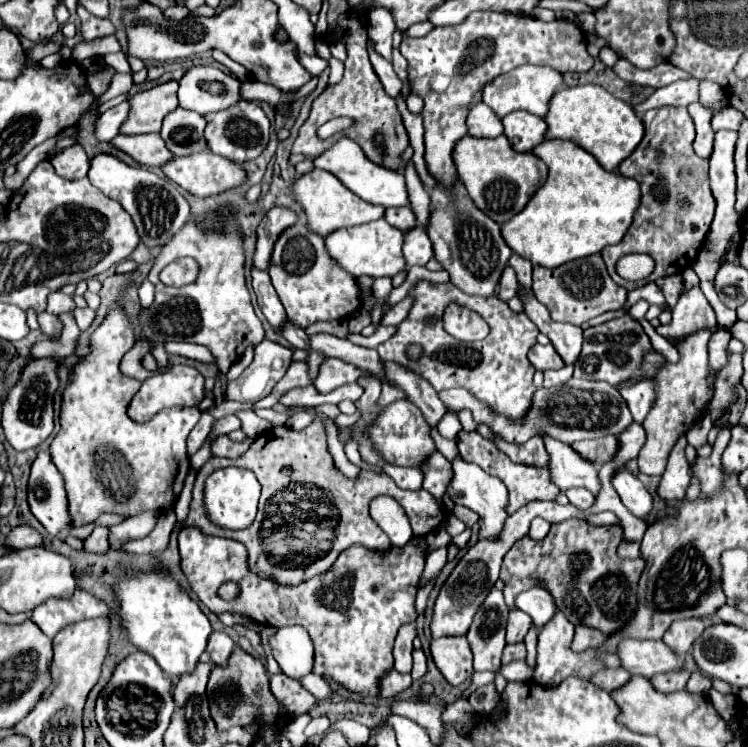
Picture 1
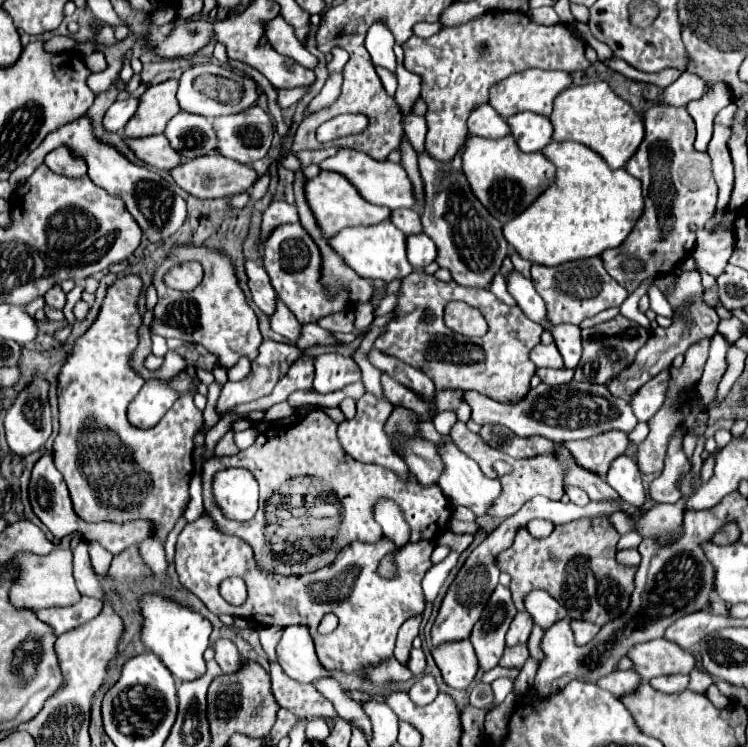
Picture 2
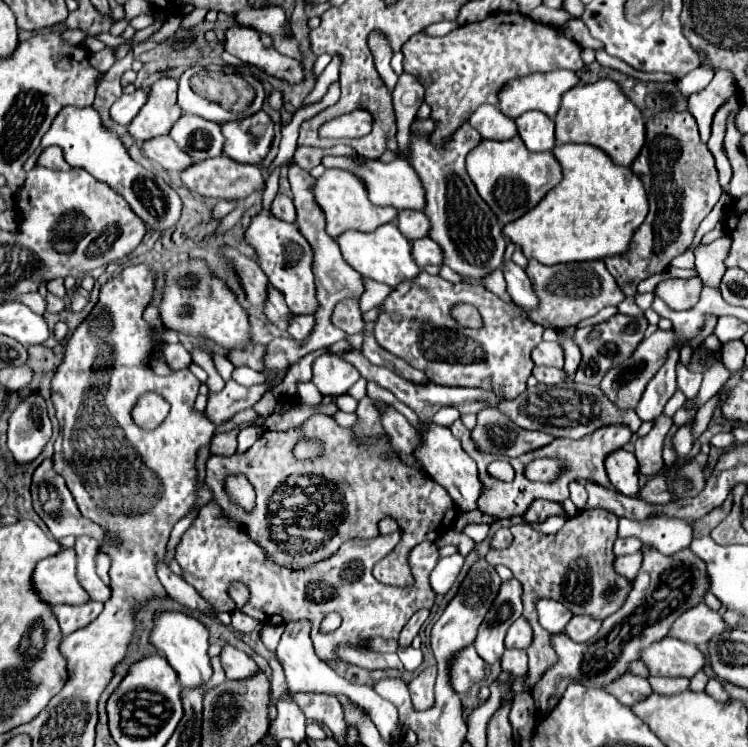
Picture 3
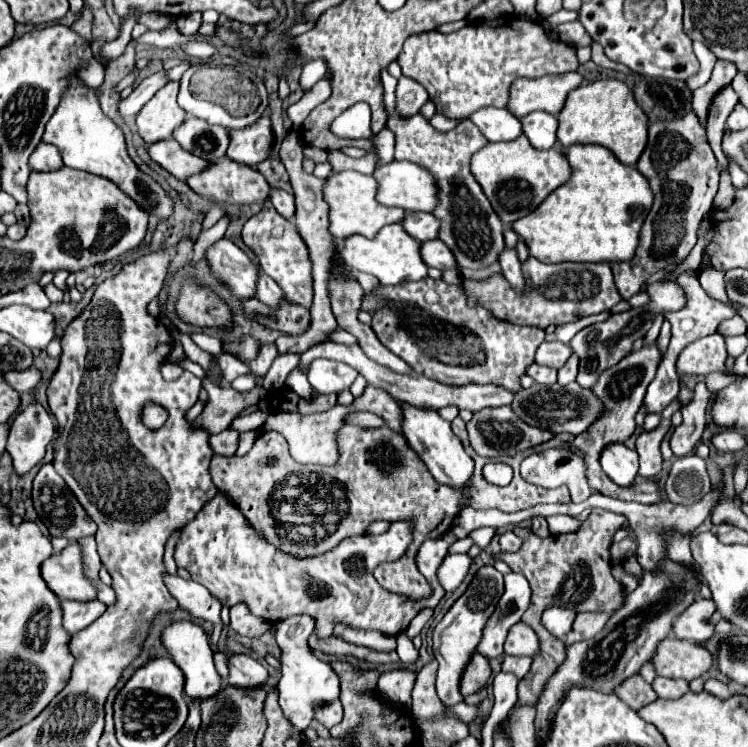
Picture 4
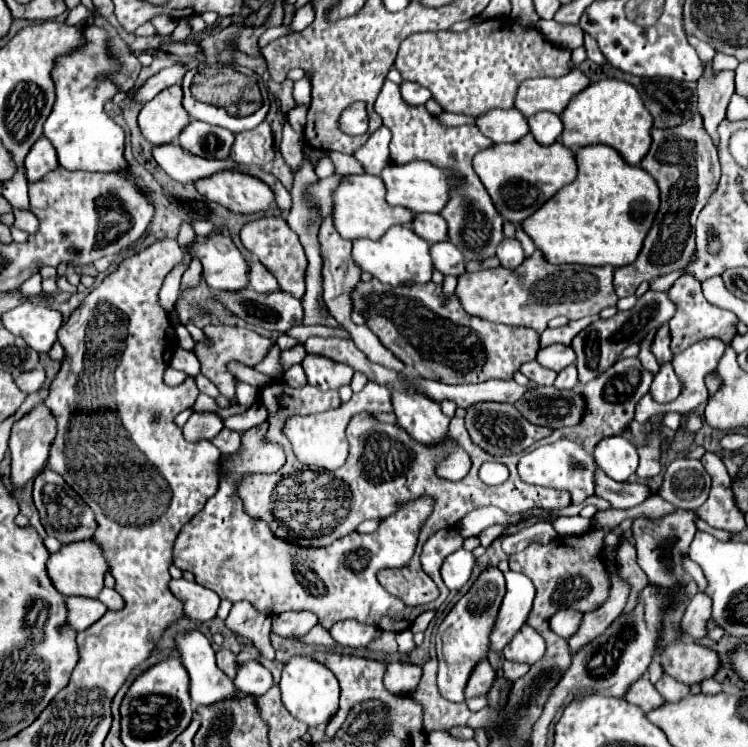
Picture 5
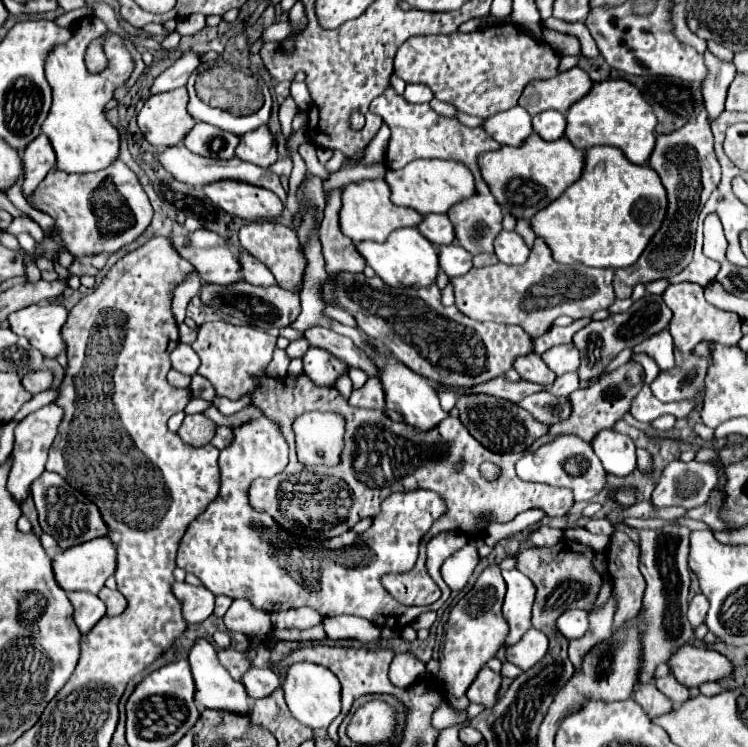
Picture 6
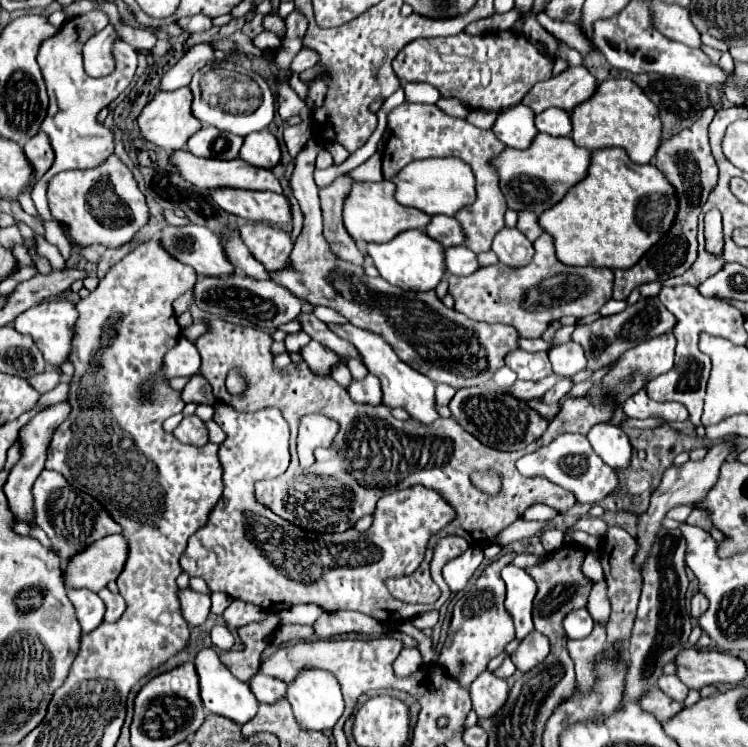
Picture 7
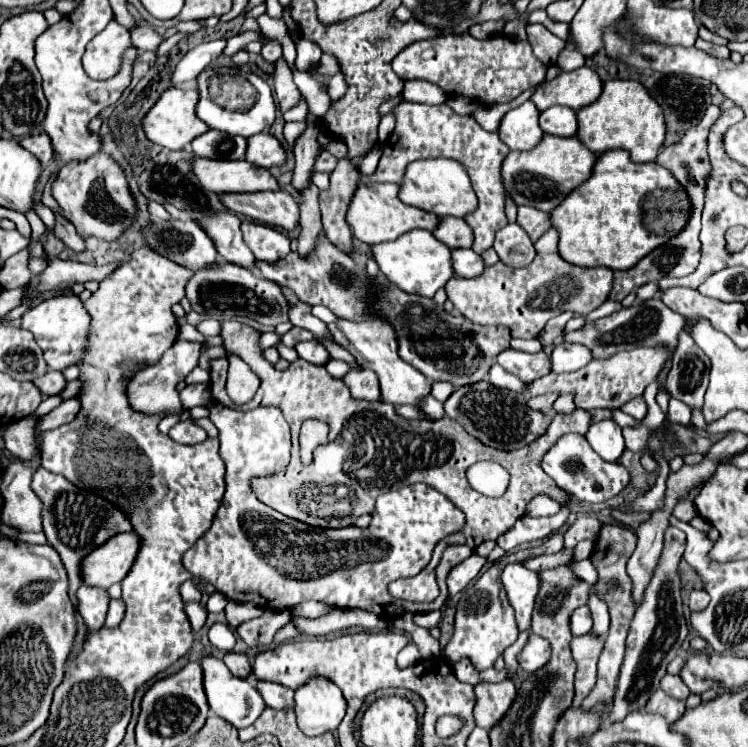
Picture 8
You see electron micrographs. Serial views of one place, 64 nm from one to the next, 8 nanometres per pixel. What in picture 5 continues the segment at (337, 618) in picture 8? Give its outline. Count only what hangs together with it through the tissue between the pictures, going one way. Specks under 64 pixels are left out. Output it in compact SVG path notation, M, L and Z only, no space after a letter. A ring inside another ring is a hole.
M342 620L336 626L332 626L330 630L332 638L342 644L342 646L350 647L366 647L367 644L377 639L380 631L373 626L364 626L356 620Z

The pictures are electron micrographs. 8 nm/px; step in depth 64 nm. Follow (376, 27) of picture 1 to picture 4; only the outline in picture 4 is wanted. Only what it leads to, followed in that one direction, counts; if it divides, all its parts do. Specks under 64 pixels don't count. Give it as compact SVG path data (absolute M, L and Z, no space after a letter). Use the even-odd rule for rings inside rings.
M386 68L380 72L382 84L386 90L386 110L390 114L388 128L396 134L396 160L408 160L414 162L426 170L436 180L438 188L438 204L434 208L434 216L440 220L440 232L438 240L448 244L448 248L454 254L454 260L458 268L472 268L482 270L490 264L498 262L502 250L504 250L504 236L502 236L502 224L492 206L488 204L488 198L484 196L482 188L476 184L474 176L470 174L470 156L478 152L478 148L484 148L488 140L480 134L480 130L470 122L462 120L454 130L450 132L436 132L426 118L416 114L414 118L402 120L394 112L394 76L388 74Z

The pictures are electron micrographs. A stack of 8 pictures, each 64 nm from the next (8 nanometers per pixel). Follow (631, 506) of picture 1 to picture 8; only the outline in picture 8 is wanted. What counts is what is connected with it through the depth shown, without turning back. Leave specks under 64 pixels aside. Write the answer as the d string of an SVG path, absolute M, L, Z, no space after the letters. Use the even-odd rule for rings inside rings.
M614 420L594 422L586 432L586 440L608 462L618 462L626 450L622 428Z

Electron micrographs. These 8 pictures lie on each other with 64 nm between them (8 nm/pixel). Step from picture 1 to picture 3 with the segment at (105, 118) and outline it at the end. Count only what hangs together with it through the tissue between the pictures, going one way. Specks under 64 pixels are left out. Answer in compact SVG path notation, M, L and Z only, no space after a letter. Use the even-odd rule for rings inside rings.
M138 88L134 94L122 94L122 98L112 104L112 108L110 108L110 118L112 118L116 124L128 126L128 124L132 122L132 118L138 114L138 110L144 106L146 96L148 96L148 88L146 88L146 90L140 90L140 88Z

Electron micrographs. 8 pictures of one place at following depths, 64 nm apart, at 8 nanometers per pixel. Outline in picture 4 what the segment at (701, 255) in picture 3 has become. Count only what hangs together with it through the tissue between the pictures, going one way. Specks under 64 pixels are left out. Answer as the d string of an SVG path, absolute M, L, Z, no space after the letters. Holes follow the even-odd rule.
M700 262L698 280L700 280L702 288L704 288L710 296L714 296L716 300L724 300L724 302L730 304L730 300L728 300L728 296L726 296L726 292L724 292L724 280L722 280L722 278L724 278L724 272L714 270L710 264L704 266L704 262Z

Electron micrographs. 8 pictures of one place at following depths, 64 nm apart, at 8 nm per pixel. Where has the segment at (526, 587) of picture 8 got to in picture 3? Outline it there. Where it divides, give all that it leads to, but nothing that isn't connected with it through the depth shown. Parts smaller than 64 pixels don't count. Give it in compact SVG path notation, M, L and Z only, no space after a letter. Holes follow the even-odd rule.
M508 580L502 582L500 592L490 606L484 622L478 628L478 636L474 640L474 648L486 664L494 664L504 654L504 636L514 620L522 616L520 602L520 582Z

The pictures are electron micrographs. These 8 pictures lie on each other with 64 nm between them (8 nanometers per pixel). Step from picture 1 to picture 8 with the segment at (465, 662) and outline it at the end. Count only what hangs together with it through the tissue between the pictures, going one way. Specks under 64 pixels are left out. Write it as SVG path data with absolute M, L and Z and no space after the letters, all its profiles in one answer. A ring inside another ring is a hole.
M504 680L498 684L480 682L474 686L476 706L474 706L474 720L480 728L490 728L500 720L508 704L512 704L512 696L516 696L516 686L512 680Z

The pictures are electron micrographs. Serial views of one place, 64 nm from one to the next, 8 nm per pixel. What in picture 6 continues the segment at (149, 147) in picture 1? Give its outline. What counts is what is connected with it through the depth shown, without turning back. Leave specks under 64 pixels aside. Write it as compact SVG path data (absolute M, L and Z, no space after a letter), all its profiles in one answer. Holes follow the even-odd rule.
M176 144L176 146L170 146L170 148L162 150L162 152L158 154L158 160L160 160L160 164L162 164L178 182L184 182L184 184L204 186L204 184L210 184L210 182L216 182L216 180L222 180L222 178L232 178L232 180L242 178L242 180L248 182L248 184L256 184L256 186L262 186L262 188L272 190L282 202L286 202L286 190L282 188L280 178L278 178L276 174L272 174L268 168L260 168L260 166L242 162L242 160L238 160L238 158L212 160L212 158L204 158L204 156L198 156L198 154L188 152L188 148L186 148L184 144Z

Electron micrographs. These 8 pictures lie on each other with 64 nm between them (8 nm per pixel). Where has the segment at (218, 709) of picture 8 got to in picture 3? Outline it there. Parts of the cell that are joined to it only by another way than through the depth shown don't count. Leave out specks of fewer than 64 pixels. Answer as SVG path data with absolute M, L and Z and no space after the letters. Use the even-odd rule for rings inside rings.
M164 610L164 612L154 612L154 628L150 632L150 644L168 660L168 664L176 670L178 680L182 684L182 688L194 688L204 684L210 674L210 662L208 662L208 628L182 612L172 612L172 610Z

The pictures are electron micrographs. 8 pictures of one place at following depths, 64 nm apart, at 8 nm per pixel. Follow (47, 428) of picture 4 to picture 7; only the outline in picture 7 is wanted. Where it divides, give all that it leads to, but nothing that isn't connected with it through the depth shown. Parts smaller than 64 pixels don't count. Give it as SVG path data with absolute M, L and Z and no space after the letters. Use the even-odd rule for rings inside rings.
M66 402L54 404L54 406L48 406L42 412L38 412L26 426L20 428L18 442L20 442L20 454L22 456L14 464L14 468L10 470L8 482L4 486L4 492L6 492L6 498L8 498L10 510L14 512L16 520L30 522L34 518L34 502L32 502L32 492L30 490L32 490L32 484L36 482L36 478L40 476L40 472L44 470L44 462L46 462L46 454L48 454L48 446L50 446L52 434L66 420L68 414L70 414L70 404L66 404Z

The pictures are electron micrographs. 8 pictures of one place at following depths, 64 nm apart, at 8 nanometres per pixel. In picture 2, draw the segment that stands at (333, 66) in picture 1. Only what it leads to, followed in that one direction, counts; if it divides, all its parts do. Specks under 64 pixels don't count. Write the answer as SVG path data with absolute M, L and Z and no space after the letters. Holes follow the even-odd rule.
M340 72L330 74L330 78L326 80L326 84L324 84L322 92L320 92L312 102L310 102L310 106L306 108L304 116L310 116L310 114L314 114L316 110L320 110L320 108L324 108L324 106L332 104L332 102L336 100L338 92L340 92L340 84L342 84L342 74L340 74Z

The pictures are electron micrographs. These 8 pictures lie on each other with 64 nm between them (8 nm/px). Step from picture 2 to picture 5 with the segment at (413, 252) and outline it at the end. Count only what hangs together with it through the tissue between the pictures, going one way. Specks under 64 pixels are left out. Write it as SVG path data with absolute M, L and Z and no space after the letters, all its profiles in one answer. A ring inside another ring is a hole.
M450 242L432 244L430 246L430 256L432 256L434 268L440 270L442 274L454 274L454 276L464 274L466 260L464 260L462 252L456 246L452 246Z

